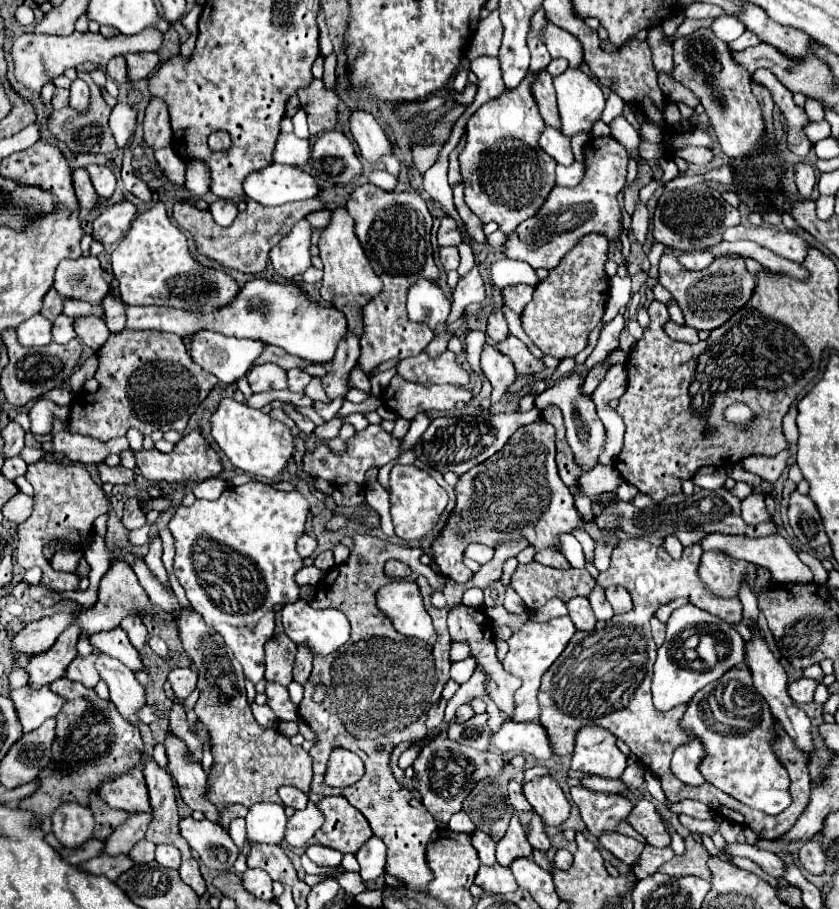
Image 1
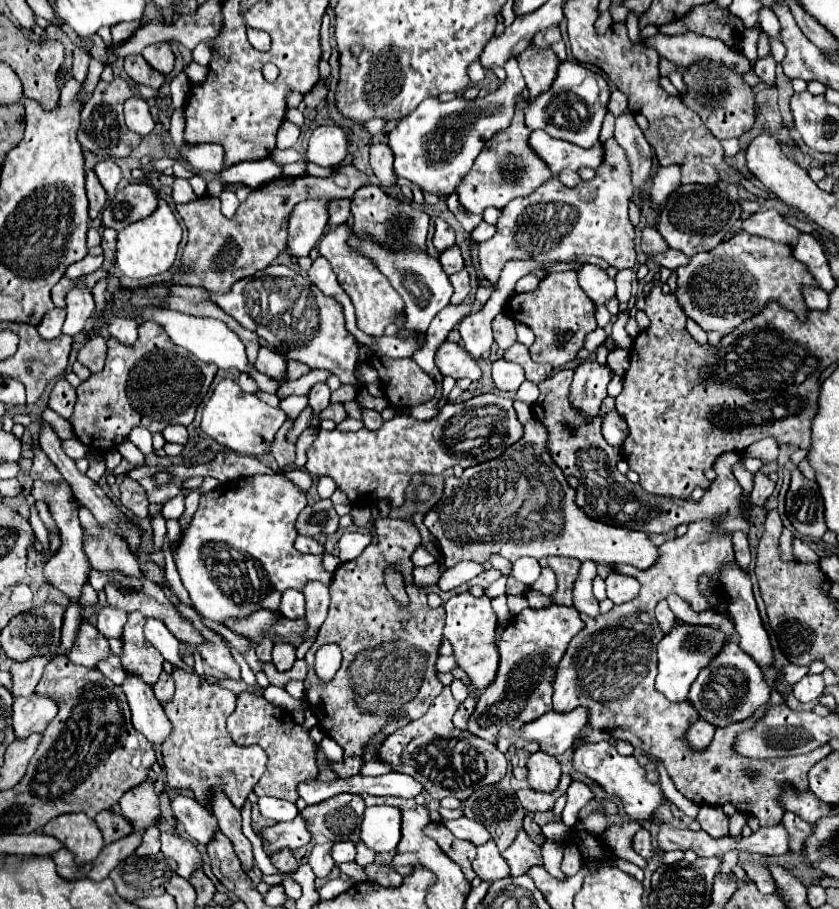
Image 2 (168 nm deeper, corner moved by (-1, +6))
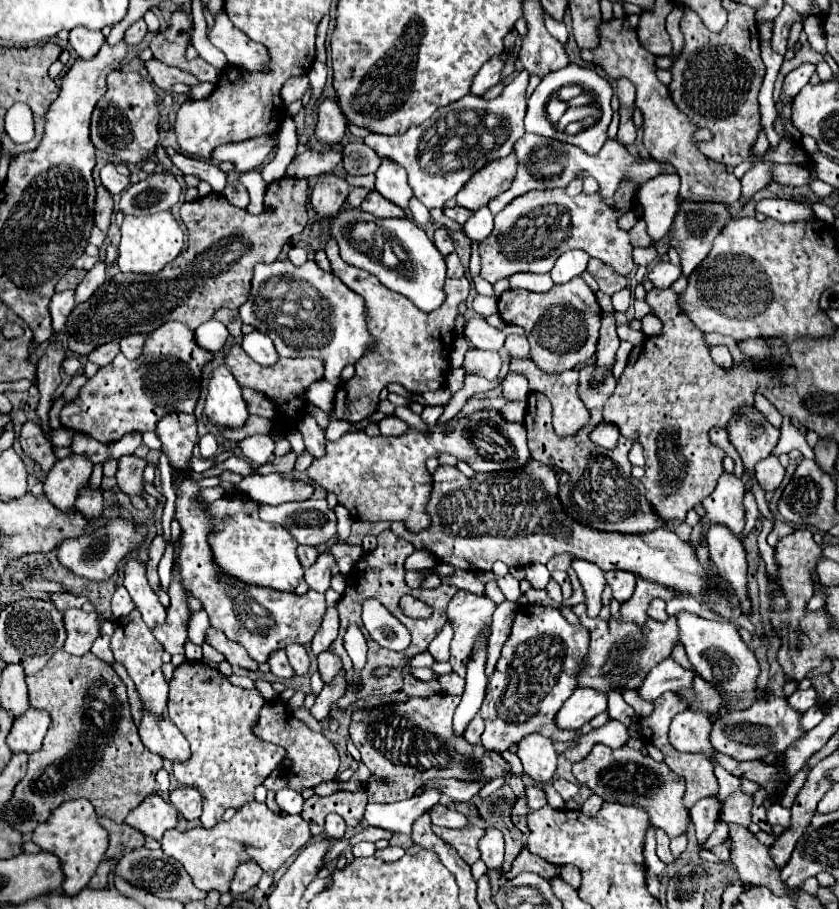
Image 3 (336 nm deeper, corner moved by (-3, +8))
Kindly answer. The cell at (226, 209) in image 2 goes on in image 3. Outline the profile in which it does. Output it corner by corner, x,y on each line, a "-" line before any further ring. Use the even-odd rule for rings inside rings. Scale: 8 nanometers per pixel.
236,179
236,181
230,181
226,187
224,187
224,191
222,191
222,195
234,205
234,207
238,207
238,209
246,209
248,207
248,191
246,191
246,187

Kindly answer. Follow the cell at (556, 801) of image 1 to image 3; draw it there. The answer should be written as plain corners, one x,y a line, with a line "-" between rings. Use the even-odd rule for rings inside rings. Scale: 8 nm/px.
530,733
518,743
516,755
524,765
524,773
530,775
536,783
548,783
556,771
558,753
548,737
540,733

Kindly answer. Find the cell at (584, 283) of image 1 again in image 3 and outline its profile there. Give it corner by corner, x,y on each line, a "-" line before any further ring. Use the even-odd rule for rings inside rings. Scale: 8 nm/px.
582,277
564,285
554,285
546,293
510,289
498,299
498,311
504,323
518,325
526,331
532,347
530,359
546,373
562,373
588,361
596,353
600,329
600,305
594,291

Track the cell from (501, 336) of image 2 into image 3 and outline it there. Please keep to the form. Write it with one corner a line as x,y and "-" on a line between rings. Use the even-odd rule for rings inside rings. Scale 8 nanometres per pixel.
510,335
504,343
504,349
510,353
510,357
520,357
520,359
530,357
530,345
524,335

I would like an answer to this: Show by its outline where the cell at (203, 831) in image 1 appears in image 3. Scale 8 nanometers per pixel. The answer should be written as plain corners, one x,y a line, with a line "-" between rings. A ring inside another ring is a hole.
178,787
170,791
170,803
182,813
186,821
194,821
202,813
202,797
192,787

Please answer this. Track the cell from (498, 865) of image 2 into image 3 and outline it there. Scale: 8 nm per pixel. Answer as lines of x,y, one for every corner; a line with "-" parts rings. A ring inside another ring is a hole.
488,827
484,837
480,839
480,853
482,861
488,869
500,869
504,861
504,835
496,827

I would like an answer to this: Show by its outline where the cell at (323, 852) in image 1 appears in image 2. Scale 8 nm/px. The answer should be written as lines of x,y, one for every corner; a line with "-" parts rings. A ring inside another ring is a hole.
340,841
340,843
334,843
334,845
332,845
332,849
330,849
330,855
332,855
334,863
354,861
354,855
356,855
354,843
350,843
350,841

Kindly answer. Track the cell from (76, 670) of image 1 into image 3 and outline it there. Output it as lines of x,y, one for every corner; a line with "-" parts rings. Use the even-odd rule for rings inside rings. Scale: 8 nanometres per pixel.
66,609
64,625
66,625
66,633
68,633
64,651
72,653
72,655
88,653
100,633
96,613
86,613
82,609

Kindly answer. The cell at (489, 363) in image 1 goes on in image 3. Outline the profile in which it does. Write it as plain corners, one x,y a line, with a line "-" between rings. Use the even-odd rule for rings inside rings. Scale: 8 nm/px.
508,373
502,383
502,393
506,401
526,401
530,395
528,379
520,373

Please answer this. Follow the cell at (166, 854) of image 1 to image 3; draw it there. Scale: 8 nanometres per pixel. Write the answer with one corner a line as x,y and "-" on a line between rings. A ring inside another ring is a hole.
252,801
238,807
230,821
218,821
212,829
170,829
162,837
162,851
184,865
198,889
228,893
236,867
240,867
244,861
256,861
264,871
278,871
288,857
308,843
310,837
308,823
300,815
274,813
266,803

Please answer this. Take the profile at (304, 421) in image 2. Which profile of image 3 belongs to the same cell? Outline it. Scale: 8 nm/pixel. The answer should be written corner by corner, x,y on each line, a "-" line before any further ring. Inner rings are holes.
290,451
288,455
278,457
278,459
272,459
272,461
268,461
266,465
262,465
262,467
258,469
258,473
260,473
260,475
280,473
280,475
284,475
286,479
296,481
296,477
294,477
294,461
296,461
296,453

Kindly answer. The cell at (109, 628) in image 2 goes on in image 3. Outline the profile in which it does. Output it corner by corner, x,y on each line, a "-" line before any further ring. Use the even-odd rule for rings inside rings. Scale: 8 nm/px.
118,587
114,597
112,597
112,617
124,617
134,609
132,599
128,597
128,591
124,587

